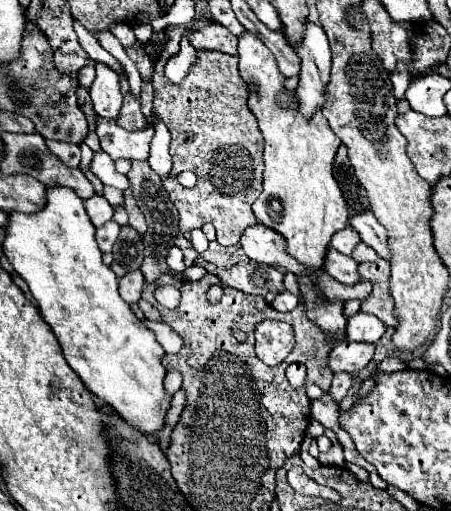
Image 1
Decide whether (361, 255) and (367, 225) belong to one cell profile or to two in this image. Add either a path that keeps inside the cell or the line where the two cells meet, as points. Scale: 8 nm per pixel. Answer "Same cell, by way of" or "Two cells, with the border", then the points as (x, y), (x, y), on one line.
Two cells, with the border (363, 242), (366, 243), (366, 245), (372, 247), (372, 249), (375, 249), (376, 253), (379, 255), (379, 258)

